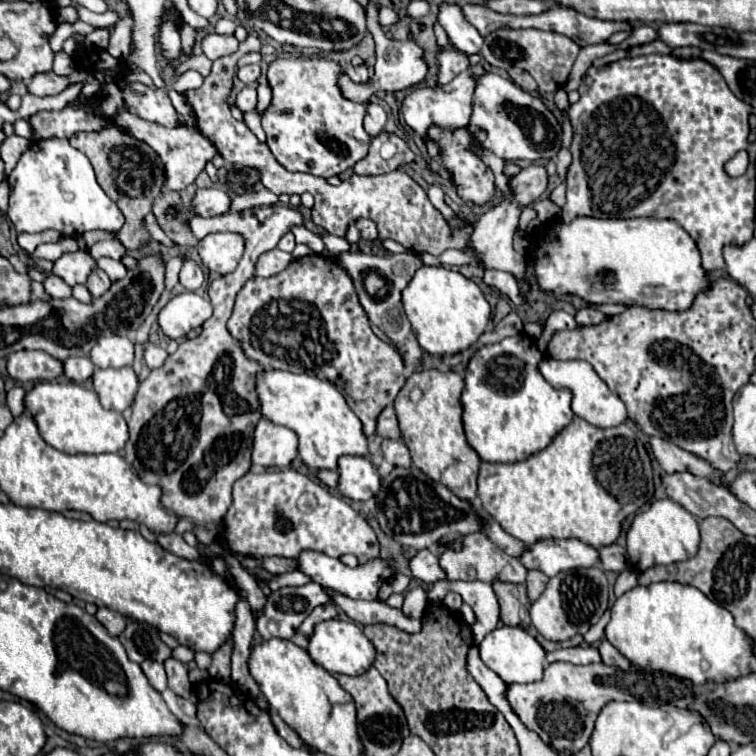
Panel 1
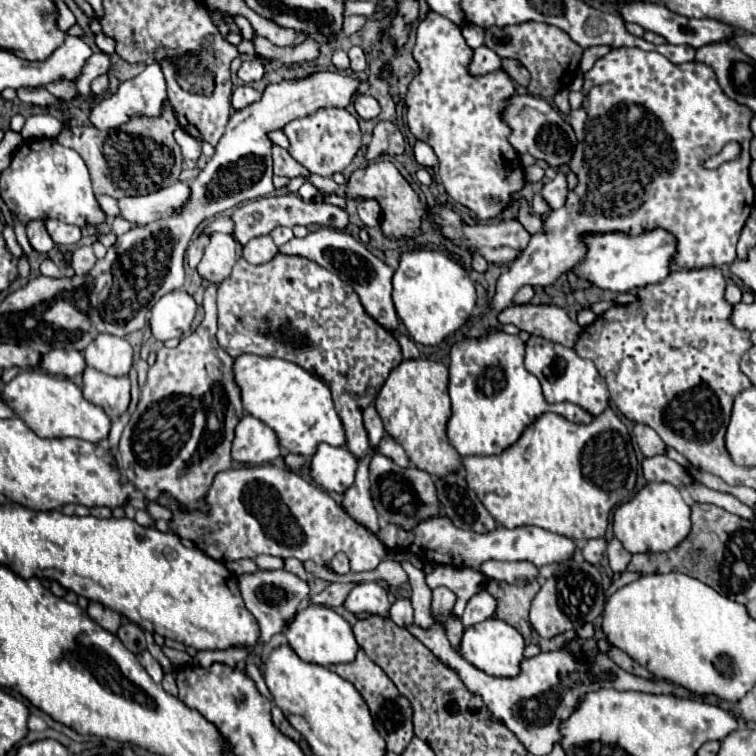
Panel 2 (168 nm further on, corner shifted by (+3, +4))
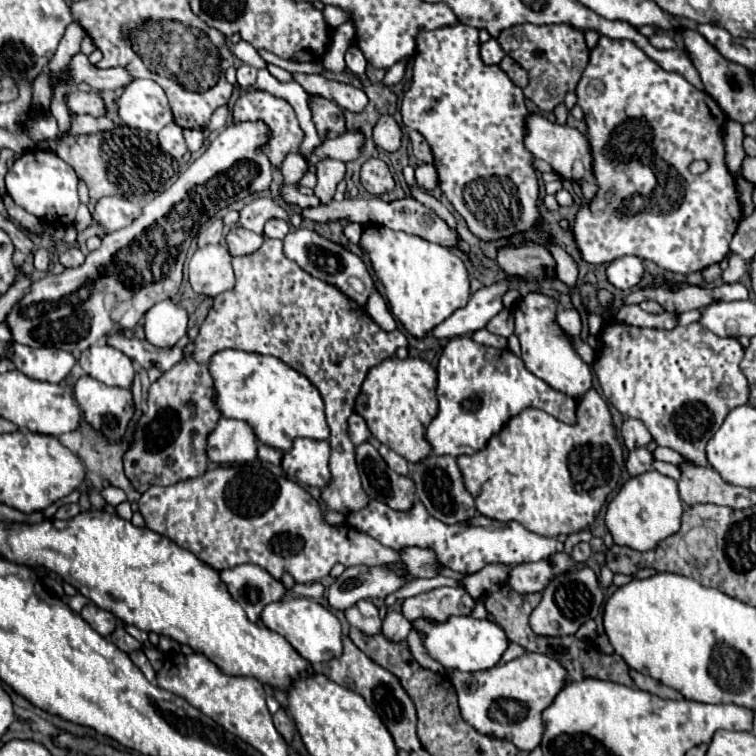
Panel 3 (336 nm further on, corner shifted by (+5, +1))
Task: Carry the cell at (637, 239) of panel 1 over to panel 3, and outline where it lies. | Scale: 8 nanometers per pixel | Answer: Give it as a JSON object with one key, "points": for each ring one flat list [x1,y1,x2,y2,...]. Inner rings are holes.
{"points":[[626,255,622,259,616,259,606,269,606,275,608,275,608,281,614,287,618,287,618,289,632,289,634,285,640,283,640,279,644,275,642,259,634,257,634,255]]}

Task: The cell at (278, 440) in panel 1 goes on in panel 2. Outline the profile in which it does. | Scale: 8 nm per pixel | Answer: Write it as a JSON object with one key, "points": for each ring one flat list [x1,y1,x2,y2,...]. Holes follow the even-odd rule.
{"points":[[246,414,236,426,236,436,232,444,232,458,242,464,266,464,282,454,276,432]]}

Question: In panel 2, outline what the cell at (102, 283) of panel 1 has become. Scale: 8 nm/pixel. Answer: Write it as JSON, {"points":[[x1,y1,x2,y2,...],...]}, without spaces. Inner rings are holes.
{"points":[[92,244,80,246,72,252,72,268,76,270,78,276,88,274,94,264,96,264,96,256,94,256,94,250,92,250]]}

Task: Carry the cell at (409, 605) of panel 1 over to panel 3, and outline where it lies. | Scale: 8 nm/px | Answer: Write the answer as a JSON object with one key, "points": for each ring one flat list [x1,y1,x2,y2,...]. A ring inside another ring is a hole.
{"points":[[390,611,382,621,382,635,390,641,404,641,412,629,412,623,402,617,400,611]]}

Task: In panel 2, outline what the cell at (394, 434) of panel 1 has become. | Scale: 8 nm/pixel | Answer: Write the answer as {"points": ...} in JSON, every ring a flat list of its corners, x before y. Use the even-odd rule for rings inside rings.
{"points":[[368,406,364,410,364,426,366,426,366,432,368,432,368,438,370,438,370,444,376,448,378,442,382,440,382,436,386,434,384,430,384,422,380,418,380,414,376,412,374,406]]}

